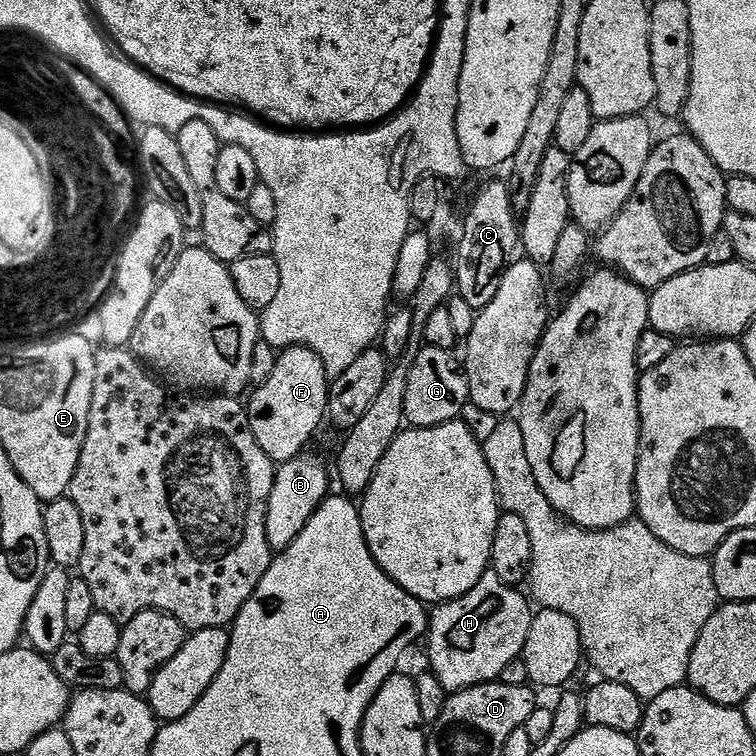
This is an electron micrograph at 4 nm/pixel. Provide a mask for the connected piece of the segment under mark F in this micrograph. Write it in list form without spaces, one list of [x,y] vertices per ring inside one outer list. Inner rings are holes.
[[[285,348],[277,355],[276,365],[274,366],[274,374],[270,374],[270,378],[266,378],[266,382],[259,385],[255,389],[256,393],[252,396],[252,401],[247,401],[246,407],[248,410],[248,421],[250,422],[250,430],[254,430],[254,438],[258,438],[258,446],[262,446],[262,450],[266,450],[266,454],[274,462],[283,462],[285,460],[292,460],[296,456],[301,455],[305,451],[304,448],[312,440],[312,435],[320,428],[320,423],[325,423],[328,415],[328,389],[330,387],[330,377],[326,366],[322,362],[322,358],[318,354],[314,354],[314,350],[309,348]]]

